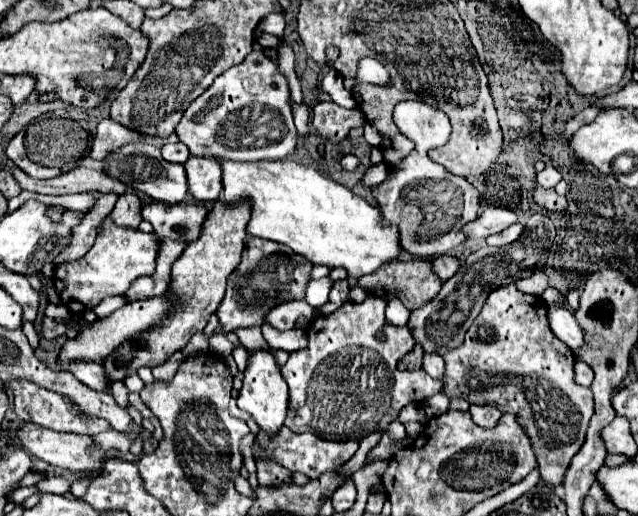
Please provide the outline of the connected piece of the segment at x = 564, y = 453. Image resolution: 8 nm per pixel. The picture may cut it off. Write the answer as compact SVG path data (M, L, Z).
M516 285L498 287L488 295L480 315L470 325L466 341L456 351L448 351L444 355L444 361L446 373L442 391L448 397L462 397L472 405L488 403L496 405L502 413L516 413L520 425L526 429L532 441L542 479L552 487L562 485L568 463L580 451L586 439L586 429L594 411L594 399L590 387L580 387L574 381L572 367L576 363L576 355L568 347L564 347L564 343L556 339L556 335L552 335L552 329L548 327L546 303L536 295L518 291Z

